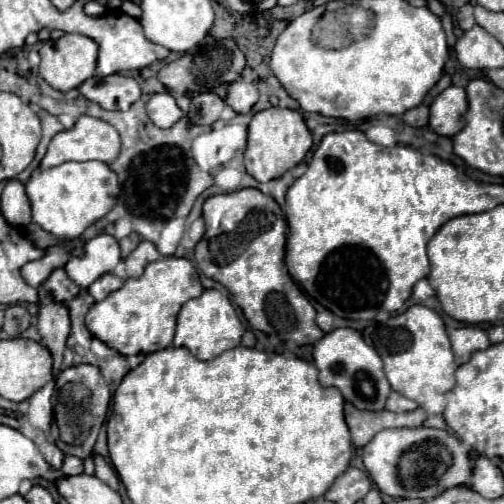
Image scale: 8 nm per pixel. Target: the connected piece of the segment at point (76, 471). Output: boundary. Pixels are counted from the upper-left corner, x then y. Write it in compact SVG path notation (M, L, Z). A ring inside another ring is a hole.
M65 457L61 471L65 475L81 475L83 473L83 461L79 457Z

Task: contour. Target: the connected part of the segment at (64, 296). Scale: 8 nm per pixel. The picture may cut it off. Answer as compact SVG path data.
M55 269L51 273L51 277L43 283L43 287L47 291L51 291L51 295L57 299L57 301L69 301L73 299L81 289L67 277L67 273L63 269Z

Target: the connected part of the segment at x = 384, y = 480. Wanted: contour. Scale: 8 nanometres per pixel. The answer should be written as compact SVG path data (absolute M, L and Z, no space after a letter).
M401 427L401 429L383 429L383 431L379 431L363 447L363 463L365 463L367 473L375 481L377 489L383 491L385 495L401 497L401 499L419 497L423 501L429 501L429 499L441 495L443 491L447 491L451 487L465 485L471 477L471 471L473 471L469 449L465 449L465 445L453 433L449 433L445 429L429 429L429 427L413 427L413 429Z

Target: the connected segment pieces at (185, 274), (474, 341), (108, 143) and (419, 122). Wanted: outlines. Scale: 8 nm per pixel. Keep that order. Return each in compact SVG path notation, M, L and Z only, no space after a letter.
M161 257L159 261L147 265L141 277L127 279L121 289L109 293L99 303L93 303L85 323L91 335L95 335L121 355L155 353L173 343L175 321L181 305L187 299L199 297L199 293L203 293L203 285L189 259Z
M479 327L453 329L449 333L449 339L451 339L451 347L453 347L453 353L455 353L455 363L457 365L467 363L475 351L487 349L491 345L489 339L487 339L487 333Z
M81 115L71 129L61 131L51 139L47 153L41 161L41 167L49 169L49 167L55 167L55 165L61 165L67 161L91 161L91 159L97 159L103 163L113 163L117 159L117 155L119 155L119 133L117 133L117 129L103 119Z
M419 105L419 107L409 109L403 115L403 121L407 125L411 125L411 127L427 127L427 117L429 117L429 107L427 105Z

